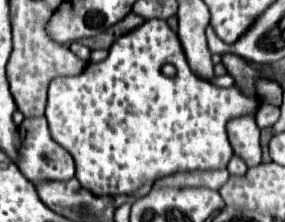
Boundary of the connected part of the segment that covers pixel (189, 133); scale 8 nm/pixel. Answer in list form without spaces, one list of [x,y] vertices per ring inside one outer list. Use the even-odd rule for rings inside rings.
[[[149,19],[141,27],[117,39],[104,61],[89,63],[77,77],[53,79],[49,85],[45,117],[53,141],[73,155],[77,179],[85,189],[93,191],[95,195],[129,195],[147,181],[157,181],[179,171],[225,169],[233,157],[225,123],[227,119],[255,113],[255,109],[257,99],[243,95],[237,87],[221,89],[205,79],[199,79],[191,71],[181,51],[181,43],[169,29],[167,21]],[[165,63],[173,63],[177,67],[175,77],[161,75],[161,67]],[[135,77],[139,77],[141,83],[129,83]]]

